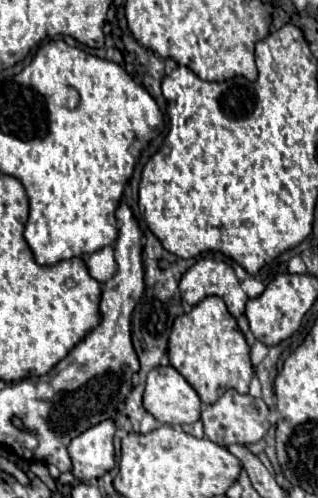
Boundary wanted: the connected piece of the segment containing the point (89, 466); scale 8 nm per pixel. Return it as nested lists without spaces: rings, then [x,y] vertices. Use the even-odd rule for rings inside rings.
[[[103,420],[71,440],[69,444],[69,456],[73,460],[71,472],[77,480],[91,482],[115,466],[113,434],[115,434],[113,420]]]

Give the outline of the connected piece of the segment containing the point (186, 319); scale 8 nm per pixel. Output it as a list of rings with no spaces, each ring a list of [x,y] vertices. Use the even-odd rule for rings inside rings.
[[[207,296],[189,314],[175,318],[167,352],[171,366],[195,388],[197,396],[205,404],[213,404],[229,388],[237,390],[239,394],[247,394],[249,390],[253,376],[249,346],[235,318],[227,312],[227,306],[219,296]]]

